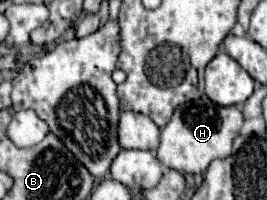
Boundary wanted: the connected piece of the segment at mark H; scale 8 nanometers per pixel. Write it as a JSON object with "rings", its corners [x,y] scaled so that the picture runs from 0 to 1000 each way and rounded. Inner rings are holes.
{"rings":[[[775,480],[730,510],[670,530],[633,620],[603,650],[603,720],[588,740],[588,790],[603,820],[693,870],[760,870],[805,790],[843,790],[865,760],[865,710],[910,620],[903,550],[888,530],[820,530]]]}

